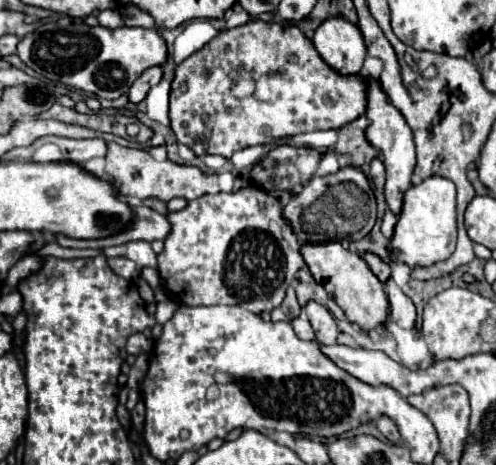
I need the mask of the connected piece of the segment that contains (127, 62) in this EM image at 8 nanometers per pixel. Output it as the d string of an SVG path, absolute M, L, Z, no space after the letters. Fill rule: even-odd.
M74 19L70 25L60 27L56 23L46 23L36 29L36 33L26 35L18 43L18 57L24 65L34 69L36 73L48 77L50 81L62 81L70 87L82 89L86 93L92 93L102 99L118 99L122 93L128 93L132 83L150 67L162 67L168 61L168 47L162 35L156 29L144 29L144 27L118 27L118 29L106 29L106 27L88 27L84 21Z

